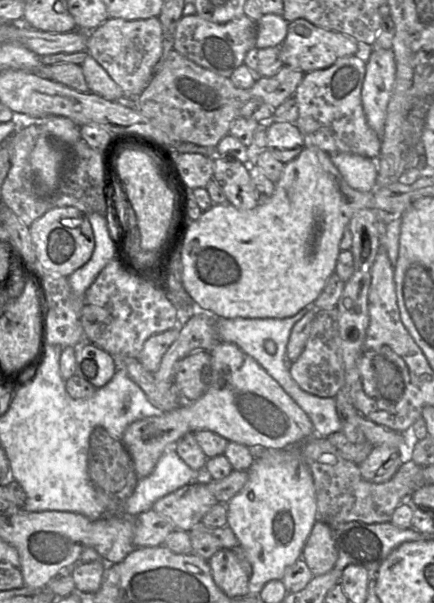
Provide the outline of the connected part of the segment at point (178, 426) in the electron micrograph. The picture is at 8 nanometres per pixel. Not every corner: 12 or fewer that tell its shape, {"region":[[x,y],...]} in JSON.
{"region":[[236,344],[196,401],[127,426],[139,479],[186,433],[302,444],[307,414]]}

